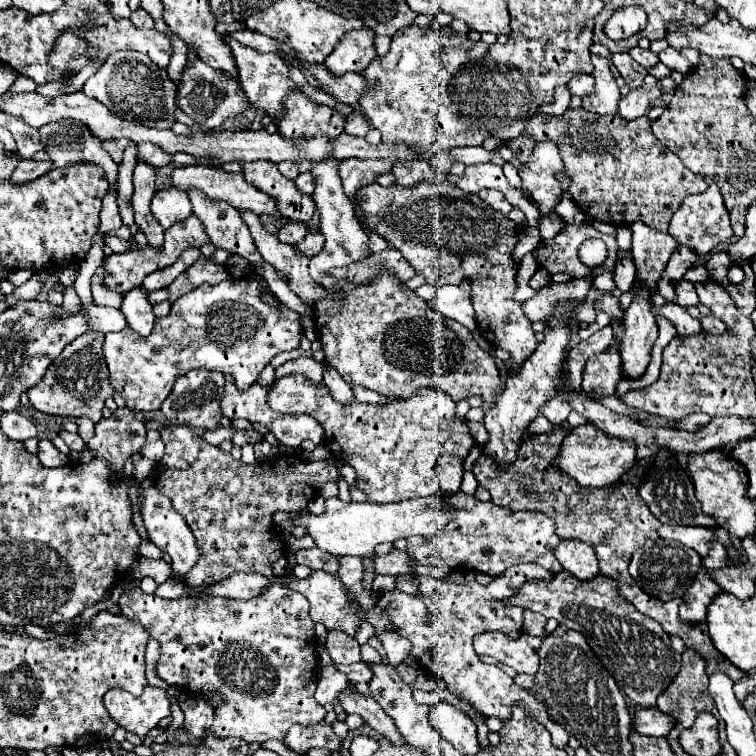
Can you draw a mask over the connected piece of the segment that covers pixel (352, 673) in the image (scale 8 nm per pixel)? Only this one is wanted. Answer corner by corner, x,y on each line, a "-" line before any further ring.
355,662
351,666
345,666
345,664
335,664
335,668
339,672
343,672
351,684
357,684
357,682
369,682
373,672
369,670
369,666
365,662

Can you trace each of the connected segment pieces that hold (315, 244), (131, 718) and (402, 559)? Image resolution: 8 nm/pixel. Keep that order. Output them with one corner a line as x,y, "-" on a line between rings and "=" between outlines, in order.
315,232
315,234
305,236
305,240
301,240
301,242
297,244
297,248
299,248
303,254
307,254
309,258
315,256
315,254
319,254
321,248
323,248
323,236
321,236
321,232
=
145,686
141,696
133,696
121,688
109,690
103,696
105,708
113,720
127,732
135,732
141,738
159,724
159,720
171,716
171,700
165,690
=
393,548
389,554
373,558
373,570
375,570
375,574
393,574
393,576
407,574
407,572
413,572
407,566
407,562
409,562
409,554

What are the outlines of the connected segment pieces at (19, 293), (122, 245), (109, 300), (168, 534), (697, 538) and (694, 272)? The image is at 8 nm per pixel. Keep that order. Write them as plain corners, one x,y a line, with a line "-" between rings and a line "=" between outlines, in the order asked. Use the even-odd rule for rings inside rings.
35,274
35,276
29,278
25,284
17,286
17,288
13,290
13,294
5,296
5,302
11,306
11,304
15,304
15,302
19,302
19,300
33,300
33,298
37,298
37,296
41,294
41,288
43,288
43,282
41,282
39,276
=
109,238
107,240
107,246
113,250
113,252
125,252
129,248
137,248
137,240
131,238
131,240
123,240
123,238
=
101,266
97,268
97,272
93,274
91,278
91,288
93,288
93,298
97,300
99,306
113,306
113,308
121,308
121,300
123,296
117,294
117,292
107,292
105,286
101,286
101,280
103,280
103,270
=
149,486
143,490
143,522
145,522
145,528
147,528
147,534
151,538
151,542
161,548
163,552
167,552
171,556
171,566
173,566
173,572
175,576
179,578
185,578
185,574
197,564
197,560
201,558
201,550
197,548
197,542
195,542
195,536
191,534
189,526
185,524
183,516
177,514
173,508
171,508
171,502
165,494
157,492
155,486
=
661,526
659,528
659,536
667,538
667,540
677,540
689,548
693,548
701,558
709,556
709,544
713,540
721,542
727,548
731,548
729,542
729,532
725,532
725,528
717,526
717,528
701,528
701,526
-
719,536
719,538
717,538
=
695,264
693,268
689,268
689,272
685,272
683,280
689,280
689,282
705,282
709,276
707,276
707,270
703,264

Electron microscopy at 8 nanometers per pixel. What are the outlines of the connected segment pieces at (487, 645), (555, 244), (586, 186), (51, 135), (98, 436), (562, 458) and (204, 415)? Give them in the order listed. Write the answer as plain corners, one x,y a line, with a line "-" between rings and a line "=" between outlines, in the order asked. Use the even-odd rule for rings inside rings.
503,632
477,634
473,646
479,656
491,656
497,662
501,660
501,663
513,668
515,672
525,674
537,672
539,666
537,650
541,646
541,638
529,636
527,632
521,632
517,640
511,640
=
569,224
565,232
559,232
555,238
541,242
533,250
533,254
537,258
539,268
547,270
549,274
565,272
565,274
571,274
573,278
575,276
595,278
603,270
613,270
615,260
617,260
613,256
613,250
617,250
617,242
615,242
613,236
607,236
607,234
603,236
601,232
595,232
591,226
-
589,236
597,236
597,238
603,238
607,242
607,258
601,266
595,266
595,268
589,268
579,260
579,246
=
569,108
561,116
535,114
525,132
517,140
509,140
507,146
519,162
529,160
535,144
551,140
561,152
565,170
571,176
569,194
585,216
613,224
629,226
637,220
643,224
667,232
671,216
679,204
691,196
707,190
701,174
693,174
683,162
673,156
651,132
647,116
625,120
619,114
593,114
583,108
=
57,120
53,124
45,124
41,128
37,128
39,136
41,136
41,144
47,150
51,162
55,166
69,166
73,162
95,162
99,166
103,166
103,170
107,172
109,184
113,184
117,180
117,164
113,162
113,158
109,156
109,152
103,148
103,142
97,140
97,136
93,138
89,128
85,128
85,124
77,124
77,120
=
117,408
111,418
103,418
97,424
95,436
89,440
89,450
95,458
107,460
111,476
109,482
117,482
117,476
123,472
125,462
141,450
145,444
145,424
135,418
135,412
129,408
=
585,424
579,428
573,428
561,448
559,454
553,458
553,466
559,468
561,472
569,474
577,484
581,486
611,486
621,476
635,464
635,442
629,440
617,440
617,438
607,438
601,430
597,430
593,424
=
191,370
185,376
177,378
173,392
161,404
161,412
171,422
187,424
191,428
201,428
201,430
215,430
221,426
221,416
223,416
219,406
223,396
223,386
225,386
223,374
209,370

